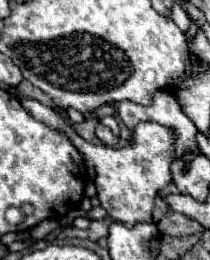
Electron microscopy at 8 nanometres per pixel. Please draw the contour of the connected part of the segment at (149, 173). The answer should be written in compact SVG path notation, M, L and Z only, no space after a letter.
M21 98L23 108L37 118L39 122L59 130L59 134L67 134L75 148L83 154L87 166L95 168L95 186L97 198L107 214L123 224L137 224L137 222L153 222L151 208L157 192L171 182L171 162L175 160L175 134L167 130L167 126L159 126L157 122L139 122L131 132L131 140L125 148L109 148L109 146L95 146L83 140L53 108L43 106L37 100Z

